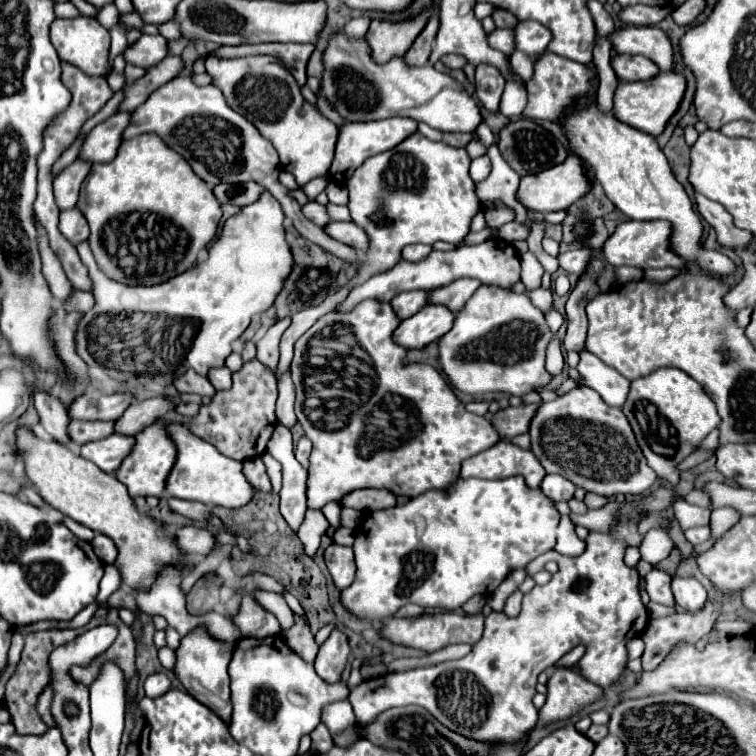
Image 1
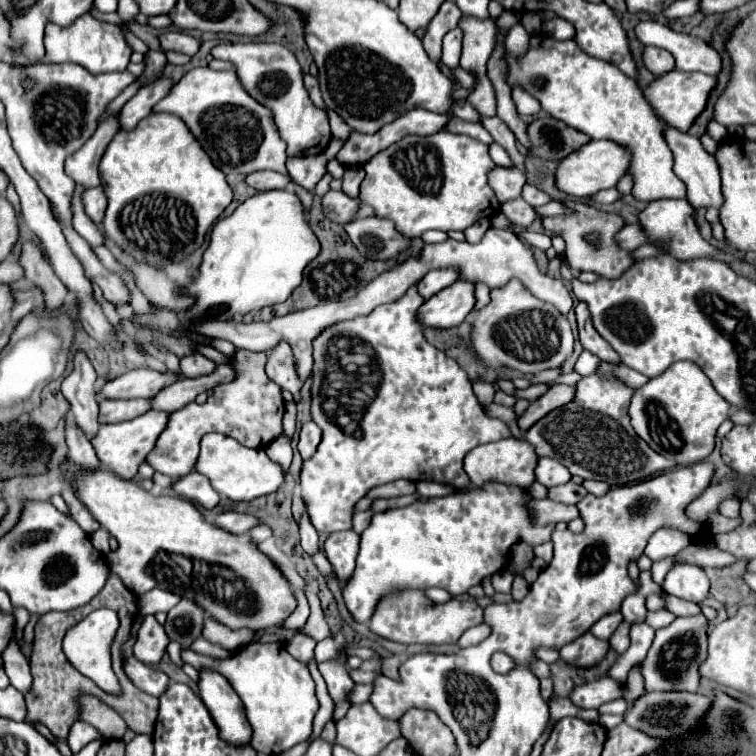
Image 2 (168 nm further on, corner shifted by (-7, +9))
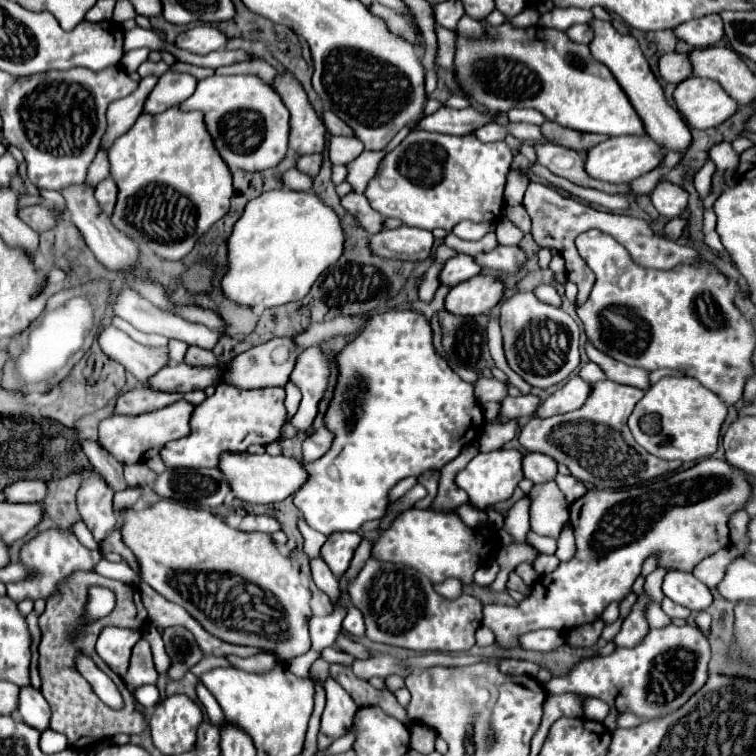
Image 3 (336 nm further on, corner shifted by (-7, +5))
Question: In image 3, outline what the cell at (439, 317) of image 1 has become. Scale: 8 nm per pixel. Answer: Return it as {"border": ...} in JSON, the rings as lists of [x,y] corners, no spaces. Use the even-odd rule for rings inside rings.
{"border":[[[477,275],[455,285],[445,301],[445,307],[455,315],[481,315],[491,311],[505,291],[505,281],[493,275]]]}

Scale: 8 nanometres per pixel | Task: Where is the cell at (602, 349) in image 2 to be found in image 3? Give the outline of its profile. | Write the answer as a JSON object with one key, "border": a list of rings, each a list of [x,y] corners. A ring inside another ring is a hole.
{"border":[[[587,343],[585,353],[587,353],[587,357],[589,357],[593,363],[597,363],[597,365],[605,371],[607,379],[611,379],[611,381],[615,381],[615,383],[621,383],[621,385],[639,387],[639,389],[643,389],[643,391],[647,391],[647,389],[651,387],[651,383],[649,383],[649,371],[645,371],[645,369],[641,369],[641,367],[627,367],[627,365],[623,365],[623,363],[619,363],[619,361],[613,361],[613,359],[607,357],[605,353],[597,351],[591,343]]]}

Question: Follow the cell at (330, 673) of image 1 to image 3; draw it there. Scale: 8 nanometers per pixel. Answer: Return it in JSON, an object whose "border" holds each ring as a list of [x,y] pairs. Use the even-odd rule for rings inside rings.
{"border":[[[327,679],[325,693],[327,693],[327,705],[321,715],[321,733],[337,739],[351,729],[357,705],[335,679]]]}

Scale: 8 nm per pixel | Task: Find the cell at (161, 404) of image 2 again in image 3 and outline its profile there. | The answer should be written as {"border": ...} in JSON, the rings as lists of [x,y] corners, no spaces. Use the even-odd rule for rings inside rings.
{"border":[[[275,337],[263,345],[257,345],[241,355],[237,355],[225,371],[225,383],[233,383],[241,389],[259,389],[259,387],[285,387],[289,381],[289,375],[293,371],[293,365],[299,355],[299,345],[293,337]]]}

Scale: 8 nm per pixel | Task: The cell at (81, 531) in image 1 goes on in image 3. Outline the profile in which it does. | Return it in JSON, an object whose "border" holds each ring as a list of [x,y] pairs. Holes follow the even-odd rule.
{"border":[[[85,473],[85,483],[77,493],[77,507],[81,519],[93,533],[95,541],[103,541],[117,523],[117,517],[111,507],[111,499],[113,499],[113,491],[101,479],[101,475]]]}

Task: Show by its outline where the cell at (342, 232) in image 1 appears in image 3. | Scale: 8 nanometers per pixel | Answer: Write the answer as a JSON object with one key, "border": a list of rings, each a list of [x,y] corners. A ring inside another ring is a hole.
{"border":[[[399,227],[399,229],[383,229],[377,235],[369,237],[373,253],[385,259],[401,259],[401,261],[425,261],[431,257],[433,235],[431,231],[417,227]]]}

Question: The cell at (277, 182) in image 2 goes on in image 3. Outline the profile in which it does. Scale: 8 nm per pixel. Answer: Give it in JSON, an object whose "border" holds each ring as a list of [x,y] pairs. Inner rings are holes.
{"border":[[[291,169],[283,175],[283,183],[285,187],[289,189],[295,189],[295,191],[311,191],[313,187],[313,179],[305,173],[301,173],[299,169]]]}

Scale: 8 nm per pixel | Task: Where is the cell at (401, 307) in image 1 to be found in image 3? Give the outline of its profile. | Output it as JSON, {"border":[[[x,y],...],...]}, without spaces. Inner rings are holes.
{"border":[[[459,253],[459,255],[455,255],[453,259],[449,259],[445,263],[439,279],[441,279],[443,285],[451,285],[453,287],[453,285],[457,285],[461,281],[467,281],[467,279],[479,275],[479,273],[481,273],[481,265],[477,265],[471,255]]]}

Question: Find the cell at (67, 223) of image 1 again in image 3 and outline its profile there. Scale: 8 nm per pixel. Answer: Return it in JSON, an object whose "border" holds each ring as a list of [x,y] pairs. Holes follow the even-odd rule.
{"border":[[[111,177],[103,179],[103,181],[97,185],[97,189],[95,189],[95,197],[97,197],[101,209],[103,209],[107,215],[111,215],[113,209],[115,209],[115,203],[117,203],[117,185],[115,185],[115,181],[113,181]]]}

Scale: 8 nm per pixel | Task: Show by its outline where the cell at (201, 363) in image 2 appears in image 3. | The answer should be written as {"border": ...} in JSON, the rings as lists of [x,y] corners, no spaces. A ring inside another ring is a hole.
{"border":[[[191,345],[187,349],[185,363],[193,365],[193,367],[211,367],[211,365],[217,365],[217,357],[213,355],[213,351],[207,351],[207,349],[201,349],[201,347]]]}

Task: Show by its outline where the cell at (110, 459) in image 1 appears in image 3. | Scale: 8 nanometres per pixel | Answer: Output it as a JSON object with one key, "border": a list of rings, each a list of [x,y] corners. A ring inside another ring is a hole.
{"border":[[[183,399],[183,401],[177,401],[173,405],[167,405],[165,409],[137,415],[137,417],[111,415],[99,423],[99,443],[107,453],[111,453],[123,465],[131,465],[135,461],[137,463],[147,461],[153,455],[157,455],[165,447],[165,443],[181,439],[181,437],[191,433],[189,419],[191,419],[193,409],[195,409],[195,405],[187,403]]]}

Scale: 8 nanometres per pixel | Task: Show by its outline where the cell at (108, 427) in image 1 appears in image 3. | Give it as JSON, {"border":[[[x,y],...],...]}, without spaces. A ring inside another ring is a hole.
{"border":[[[137,385],[135,389],[123,393],[117,399],[115,413],[121,413],[121,415],[141,415],[141,413],[163,409],[163,407],[179,401],[179,399],[183,399],[181,393],[165,393],[165,391],[149,389],[147,385]]]}

